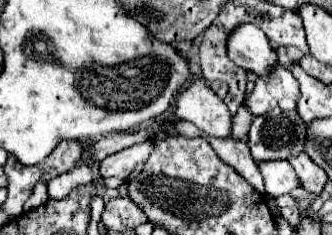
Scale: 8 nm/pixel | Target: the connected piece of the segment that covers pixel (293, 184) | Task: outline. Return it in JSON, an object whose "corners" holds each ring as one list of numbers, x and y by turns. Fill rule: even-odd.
{"corners":[[261,161,257,165,265,181,265,191,269,195,287,195,299,187,299,177,287,161]]}

